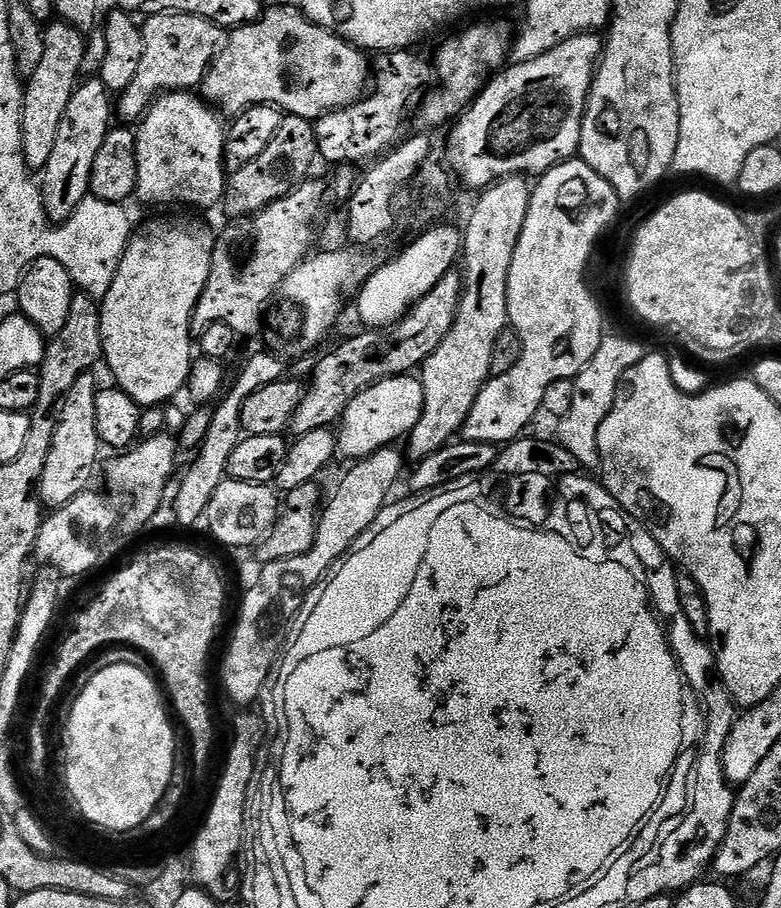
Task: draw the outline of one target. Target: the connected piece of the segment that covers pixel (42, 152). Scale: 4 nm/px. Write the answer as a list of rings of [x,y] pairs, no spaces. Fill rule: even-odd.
[[[52,22],[44,30],[45,53],[38,70],[27,77],[24,84],[24,105],[20,115],[22,130],[22,152],[29,169],[43,170],[50,162],[54,142],[58,142],[58,126],[66,114],[66,106],[82,80],[82,58],[84,57],[85,33],[63,22]]]

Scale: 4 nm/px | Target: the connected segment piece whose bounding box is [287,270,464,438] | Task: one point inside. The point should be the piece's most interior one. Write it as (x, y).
(376, 354)

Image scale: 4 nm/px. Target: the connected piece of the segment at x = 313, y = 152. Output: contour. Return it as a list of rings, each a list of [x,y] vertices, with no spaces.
[[[285,115],[282,126],[278,126],[278,134],[274,134],[266,151],[227,177],[222,208],[232,218],[258,214],[266,206],[289,196],[299,184],[309,179],[313,175],[312,163],[317,163],[319,155],[315,123],[301,116]]]

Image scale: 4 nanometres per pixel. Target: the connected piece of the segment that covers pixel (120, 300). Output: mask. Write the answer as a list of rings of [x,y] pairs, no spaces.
[[[160,216],[157,220],[152,220],[149,224],[144,224],[135,229],[132,239],[126,246],[126,254],[122,254],[122,262],[118,266],[118,274],[114,274],[114,282],[110,282],[110,290],[99,301],[100,325],[102,326],[102,346],[104,347],[103,363],[108,363],[108,368],[112,371],[115,387],[121,388],[134,402],[145,409],[167,405],[167,400],[172,400],[176,395],[185,391],[190,374],[190,366],[194,359],[194,337],[192,335],[192,315],[196,309],[196,303],[201,294],[204,293],[206,278],[210,278],[210,262],[214,254],[217,233],[211,232],[200,220],[187,220],[184,216]]]

